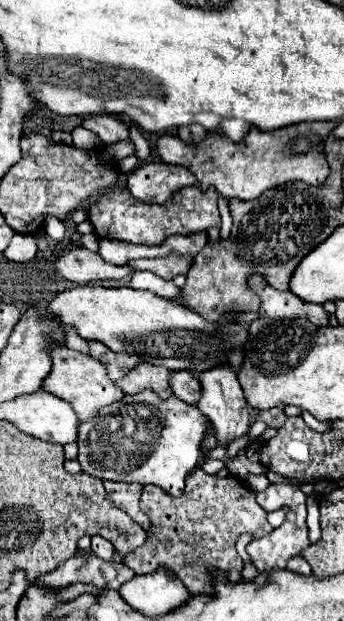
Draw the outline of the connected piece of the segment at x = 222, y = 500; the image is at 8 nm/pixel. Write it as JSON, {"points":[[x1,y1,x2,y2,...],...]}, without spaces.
{"points":[[201,469,187,475,185,491,179,497,169,495,161,487,147,485,143,489,141,509,149,515,153,527,145,545,133,549,123,563,137,575,147,575,159,567,165,567,183,581,191,595,209,595,213,591,213,571,221,571,231,583,237,583,243,569,243,563,235,551,239,535,251,533,253,539,257,539,273,531,267,521,267,511,257,503,251,487,247,487,239,477,229,475,219,479,217,475,207,475]]}

